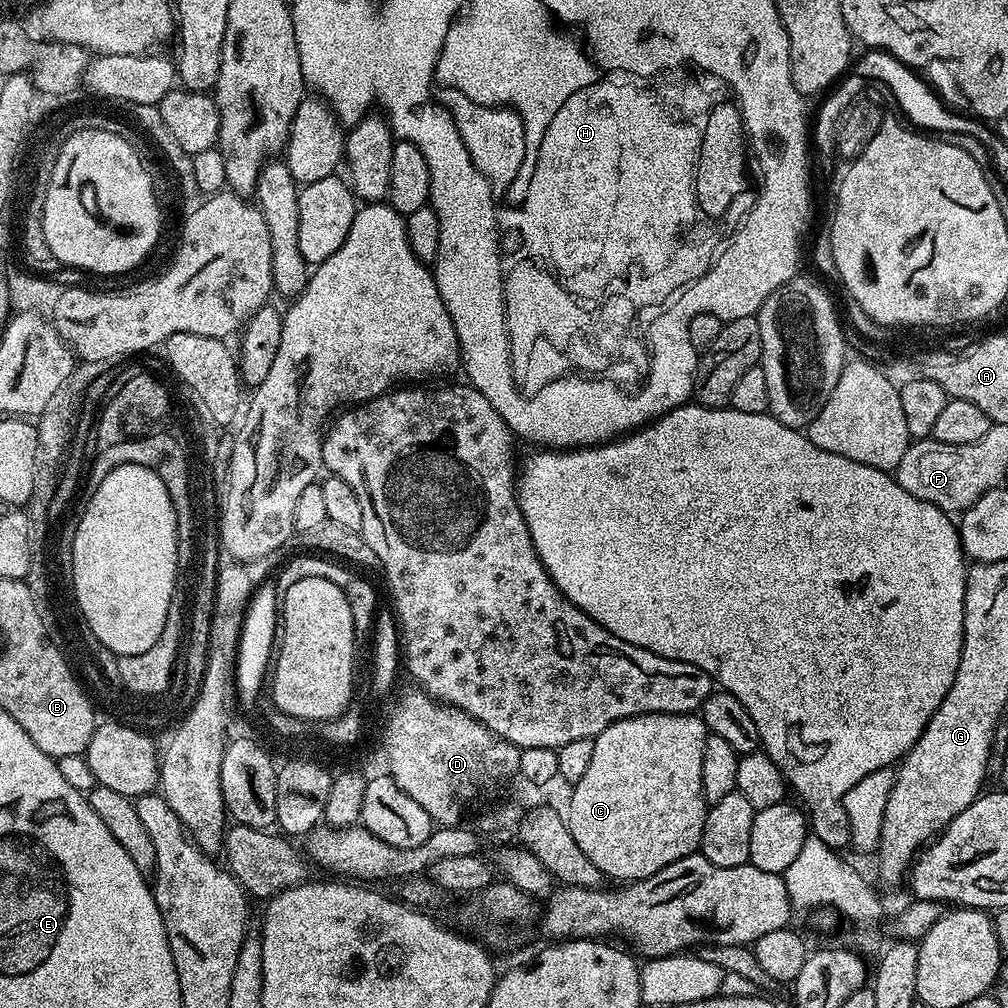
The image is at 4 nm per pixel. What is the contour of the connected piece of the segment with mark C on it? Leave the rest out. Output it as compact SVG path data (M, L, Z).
M655 712L614 722L594 738L594 754L590 758L590 766L587 767L586 774L582 774L582 778L578 778L578 782L572 785L573 797L570 798L570 814L567 821L570 834L574 834L574 842L578 842L578 850L582 850L582 854L586 854L586 858L590 858L590 862L594 862L594 866L598 866L598 870L603 872L609 881L645 880L658 874L658 870L670 866L670 862L678 862L678 858L686 858L699 849L706 814L710 807L702 790L702 750L706 746L709 734L708 727L699 715Z

